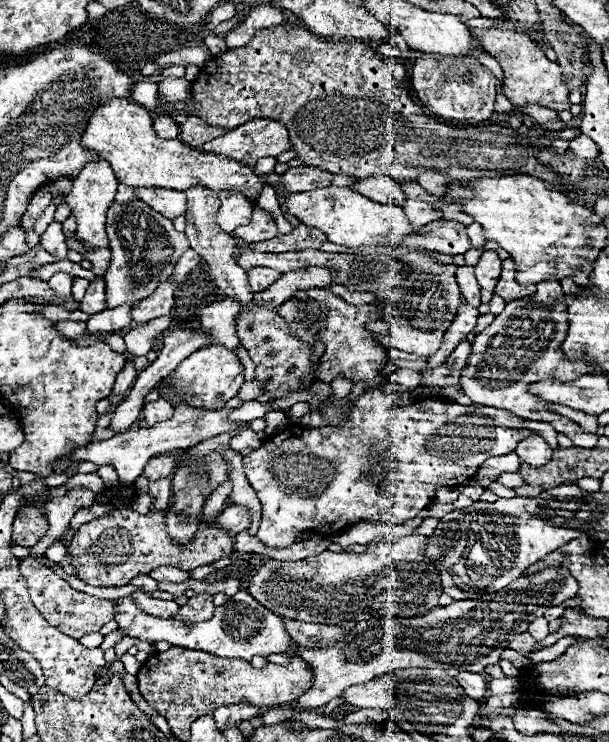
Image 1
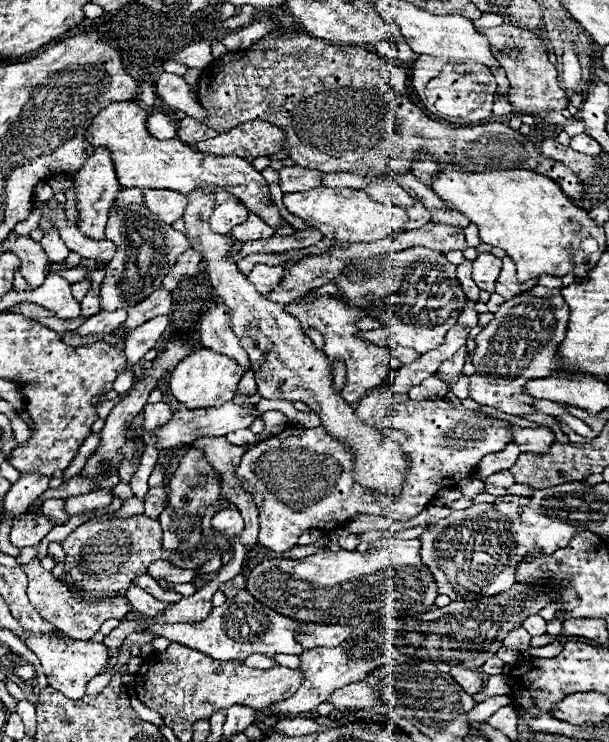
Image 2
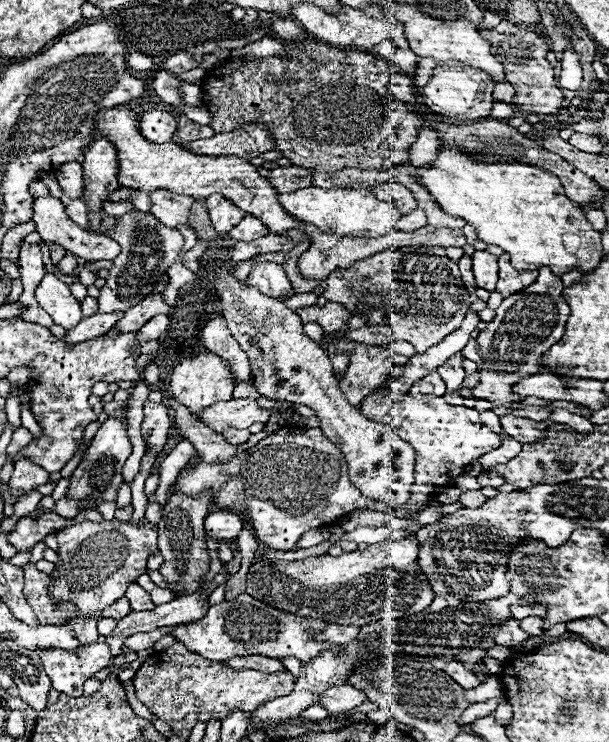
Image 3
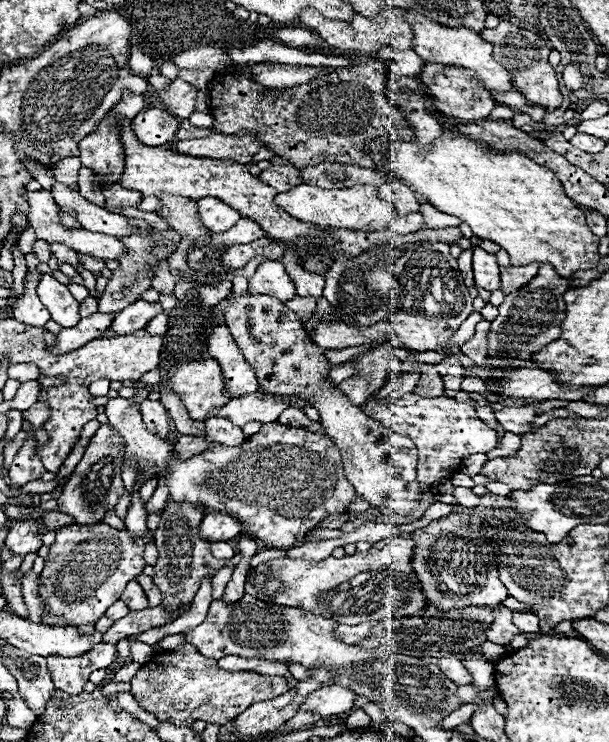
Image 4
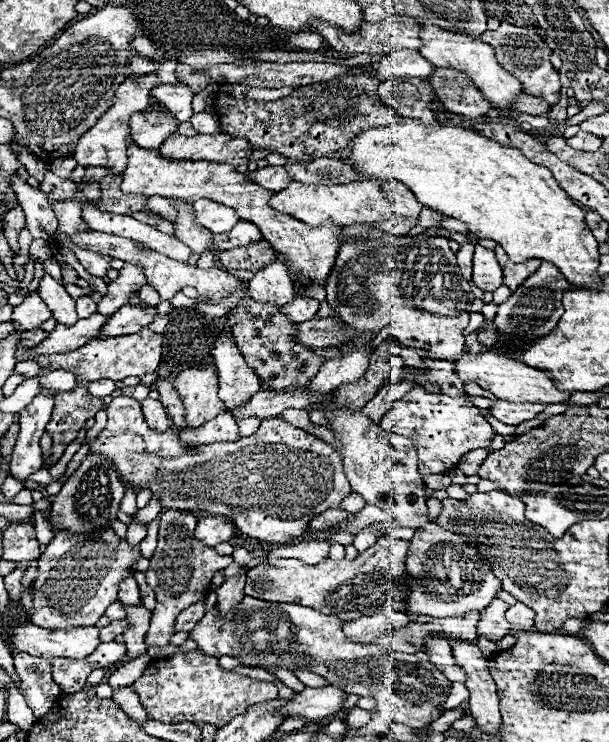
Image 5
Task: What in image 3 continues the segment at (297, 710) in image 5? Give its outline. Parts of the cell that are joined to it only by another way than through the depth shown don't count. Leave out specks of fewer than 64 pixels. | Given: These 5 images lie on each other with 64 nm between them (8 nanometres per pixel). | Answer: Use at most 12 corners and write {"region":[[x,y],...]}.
{"region":[[350,684],[330,688],[318,700],[328,712],[348,712],[368,702]]}

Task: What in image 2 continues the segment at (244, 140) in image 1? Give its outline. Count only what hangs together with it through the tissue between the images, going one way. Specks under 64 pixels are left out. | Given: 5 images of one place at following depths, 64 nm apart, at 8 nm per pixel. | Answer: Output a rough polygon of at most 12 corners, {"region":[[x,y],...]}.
{"region":[[252,120],[192,146],[254,162],[286,144],[286,132]]}

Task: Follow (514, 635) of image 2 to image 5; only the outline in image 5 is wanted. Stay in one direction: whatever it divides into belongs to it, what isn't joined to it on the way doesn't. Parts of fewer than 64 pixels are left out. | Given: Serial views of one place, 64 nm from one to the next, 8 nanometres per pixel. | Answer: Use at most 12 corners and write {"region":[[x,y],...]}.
{"region":[[496,598],[478,622],[478,634],[502,640],[514,628],[506,620],[508,604]]}

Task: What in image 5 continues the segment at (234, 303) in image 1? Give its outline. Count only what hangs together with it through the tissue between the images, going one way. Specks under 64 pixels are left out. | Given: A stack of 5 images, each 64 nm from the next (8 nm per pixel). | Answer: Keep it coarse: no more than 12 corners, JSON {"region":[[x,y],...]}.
{"region":[[218,334],[212,356],[228,410],[260,390],[232,336]]}

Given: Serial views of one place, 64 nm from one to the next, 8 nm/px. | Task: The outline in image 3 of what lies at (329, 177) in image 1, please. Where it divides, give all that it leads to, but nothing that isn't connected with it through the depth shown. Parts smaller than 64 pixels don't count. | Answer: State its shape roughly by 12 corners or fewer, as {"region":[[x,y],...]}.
{"region":[[278,166],[268,180],[282,194],[312,186],[312,170]]}

